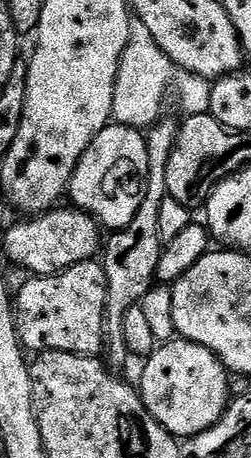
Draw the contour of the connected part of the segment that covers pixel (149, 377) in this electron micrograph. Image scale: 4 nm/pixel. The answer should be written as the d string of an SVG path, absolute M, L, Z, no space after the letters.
M177 337L171 343L160 344L144 363L145 368L141 371L141 383L139 382L141 401L149 411L149 416L159 425L163 425L163 429L167 429L170 435L181 441L192 439L193 436L211 429L211 425L221 420L221 415L231 402L231 375L225 370L221 360L205 347Z

